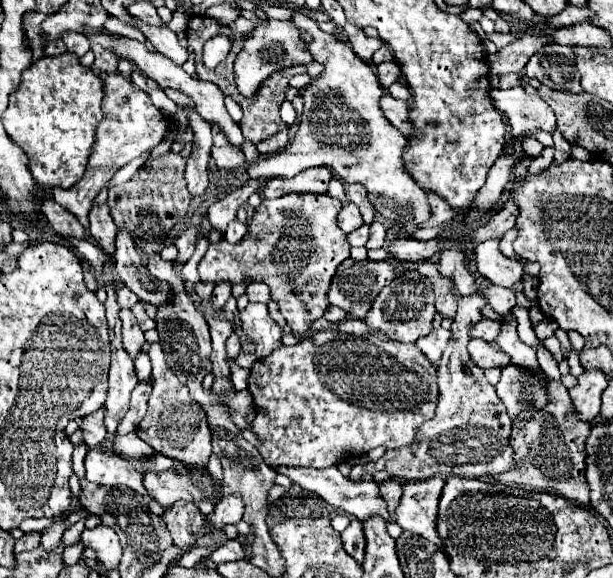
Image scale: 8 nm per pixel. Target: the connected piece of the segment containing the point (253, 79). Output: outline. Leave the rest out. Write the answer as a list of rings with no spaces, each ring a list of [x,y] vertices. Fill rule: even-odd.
[[[269,19],[263,25],[257,25],[255,33],[245,39],[245,47],[237,55],[237,61],[235,61],[237,89],[245,97],[253,97],[255,91],[259,89],[259,85],[271,73],[275,73],[275,71],[279,71],[283,67],[291,67],[291,65],[307,65],[311,61],[313,61],[313,55],[305,47],[299,29],[291,21],[273,21],[273,19]]]

